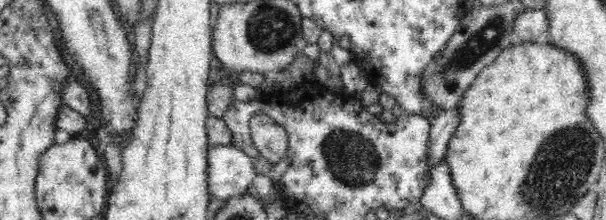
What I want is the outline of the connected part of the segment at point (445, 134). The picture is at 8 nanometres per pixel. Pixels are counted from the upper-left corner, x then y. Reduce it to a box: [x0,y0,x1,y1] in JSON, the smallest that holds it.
[428,107,461,174]

